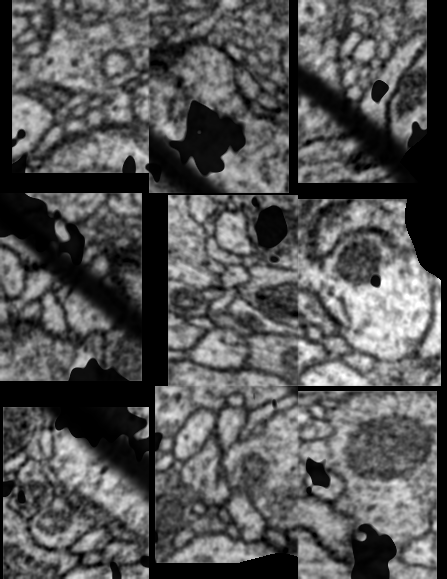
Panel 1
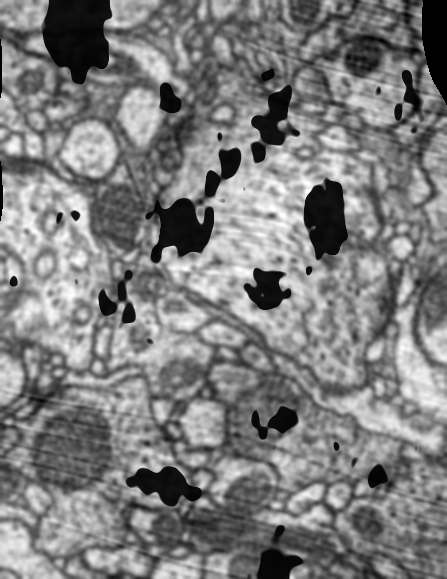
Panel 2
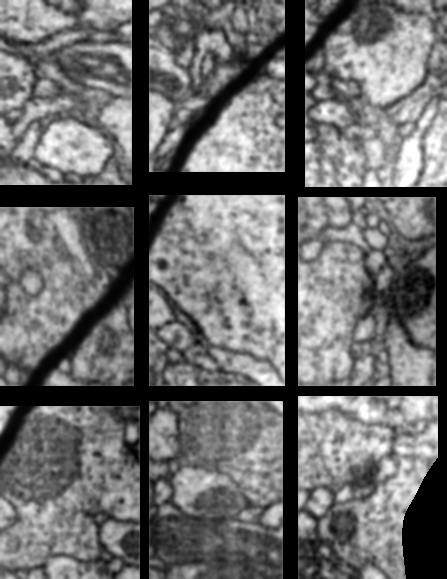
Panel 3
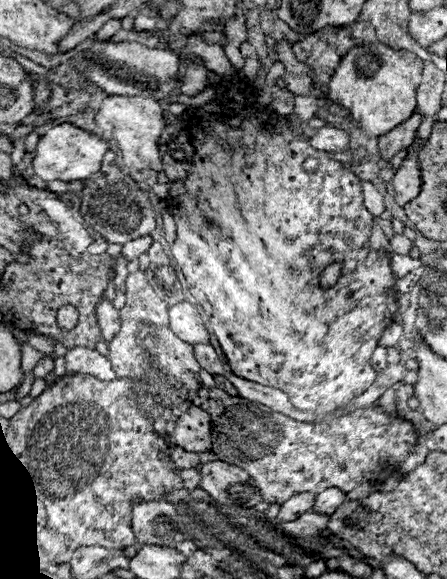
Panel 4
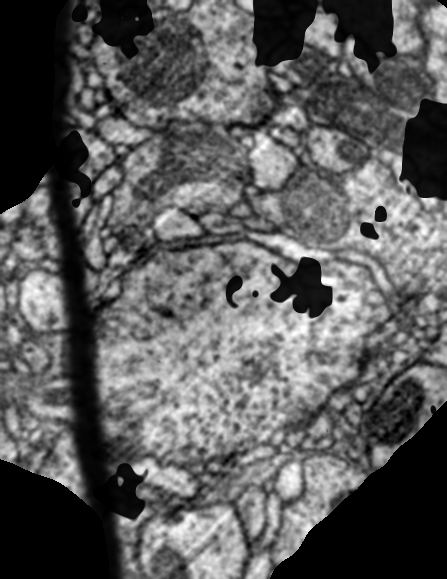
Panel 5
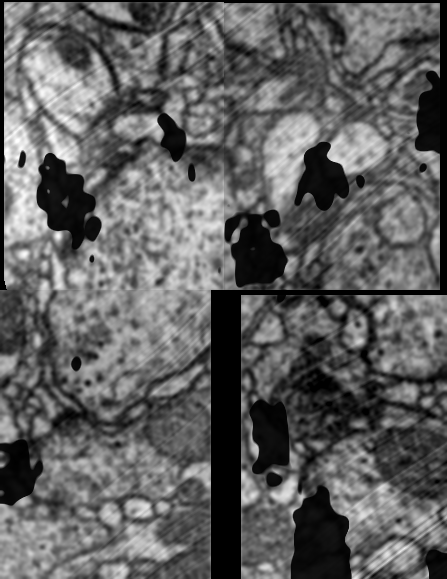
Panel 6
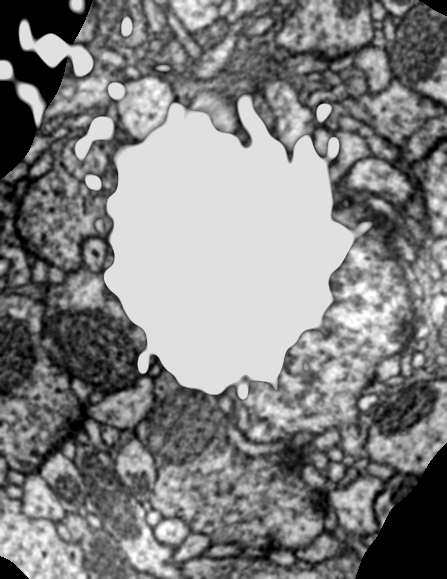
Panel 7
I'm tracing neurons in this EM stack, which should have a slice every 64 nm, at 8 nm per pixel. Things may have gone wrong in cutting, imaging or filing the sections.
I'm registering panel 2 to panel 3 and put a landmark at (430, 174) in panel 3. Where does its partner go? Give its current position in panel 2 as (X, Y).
(438, 193)

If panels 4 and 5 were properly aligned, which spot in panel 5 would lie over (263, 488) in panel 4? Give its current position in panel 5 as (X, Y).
(368, 171)

